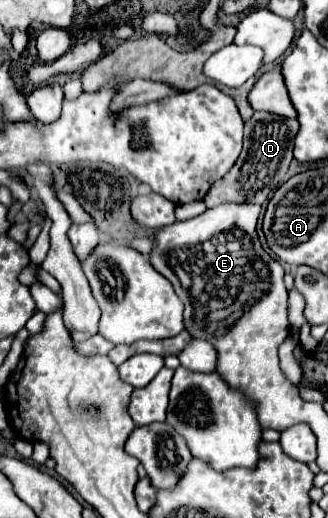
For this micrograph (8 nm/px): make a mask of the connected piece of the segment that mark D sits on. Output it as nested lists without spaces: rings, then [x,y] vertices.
[[[254,112],[244,128],[244,148],[226,176],[216,180],[216,184],[204,196],[208,208],[224,202],[256,202],[262,204],[272,190],[276,190],[288,172],[294,148],[294,136],[298,132],[298,120],[280,118],[278,114]]]

